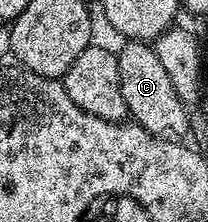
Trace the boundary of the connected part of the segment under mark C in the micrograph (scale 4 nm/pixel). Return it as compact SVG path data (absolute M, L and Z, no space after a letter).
M127 40L121 45L122 49L118 49L116 53L117 65L121 93L124 96L129 118L158 139L183 140L190 127L189 108L180 101L153 46L143 40Z

